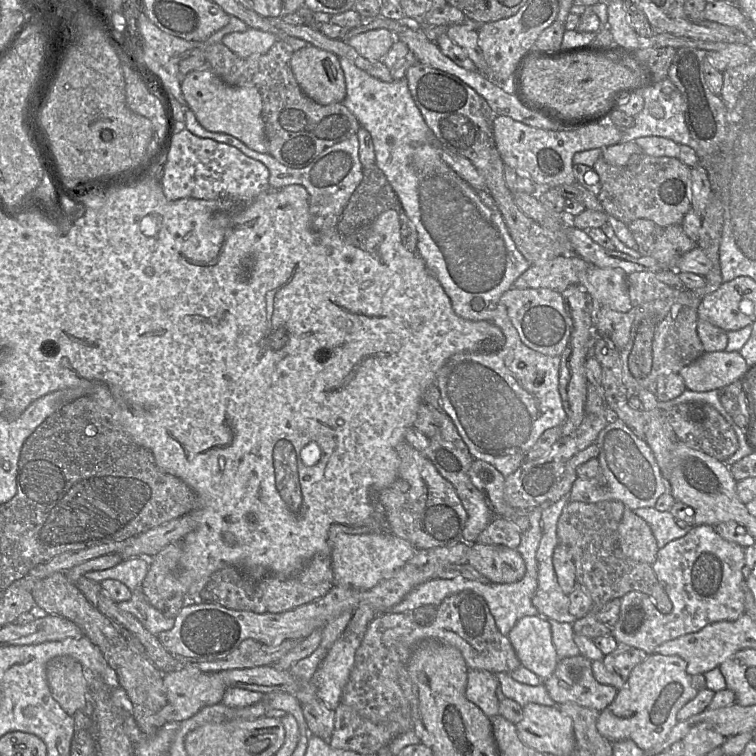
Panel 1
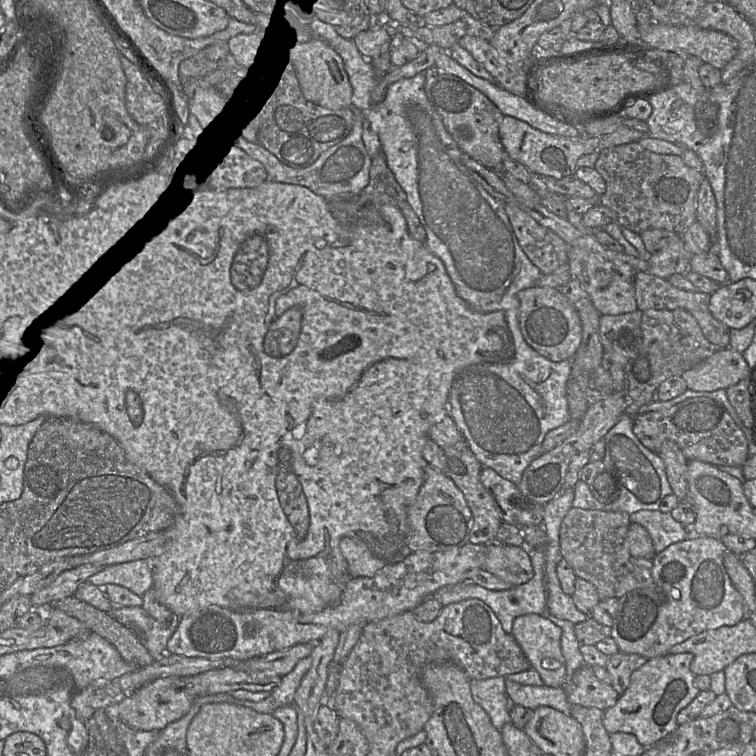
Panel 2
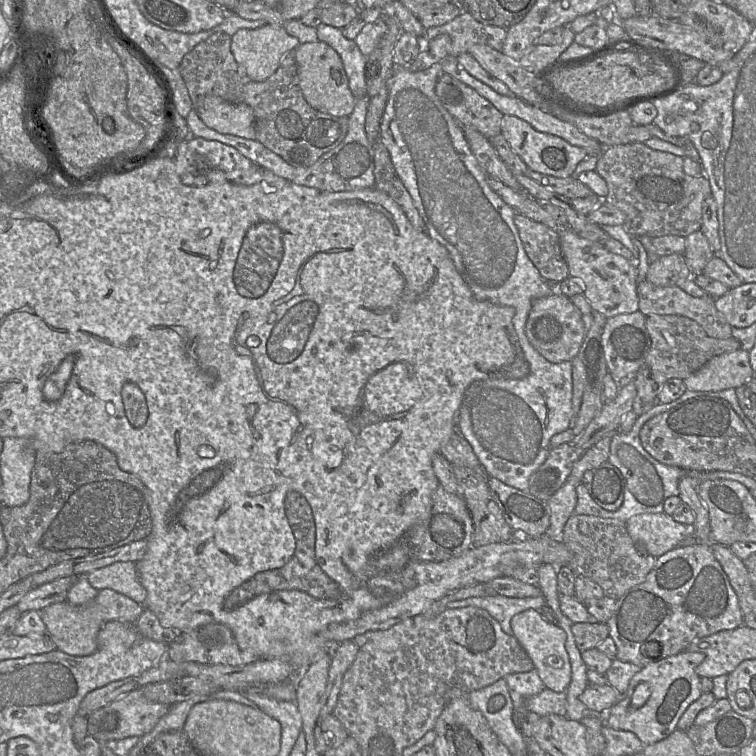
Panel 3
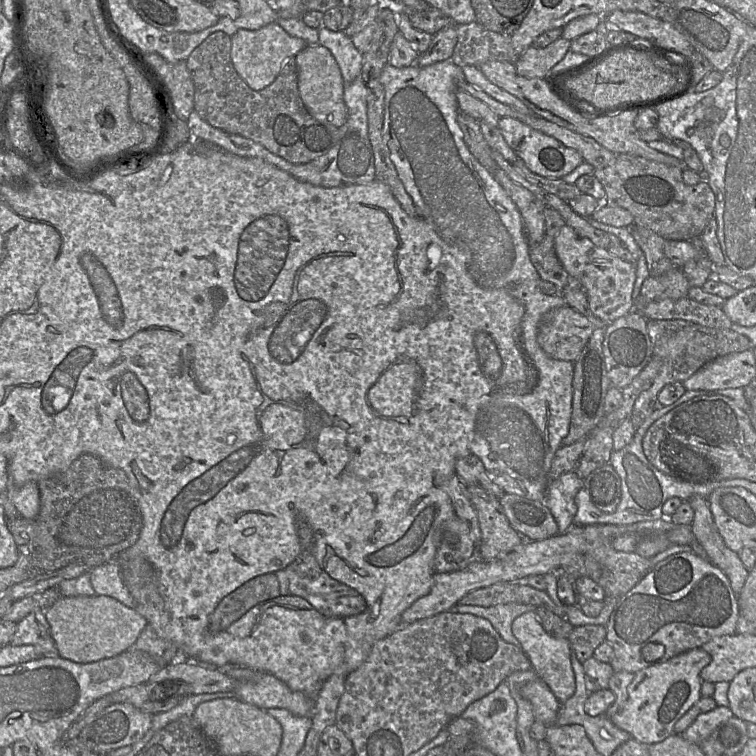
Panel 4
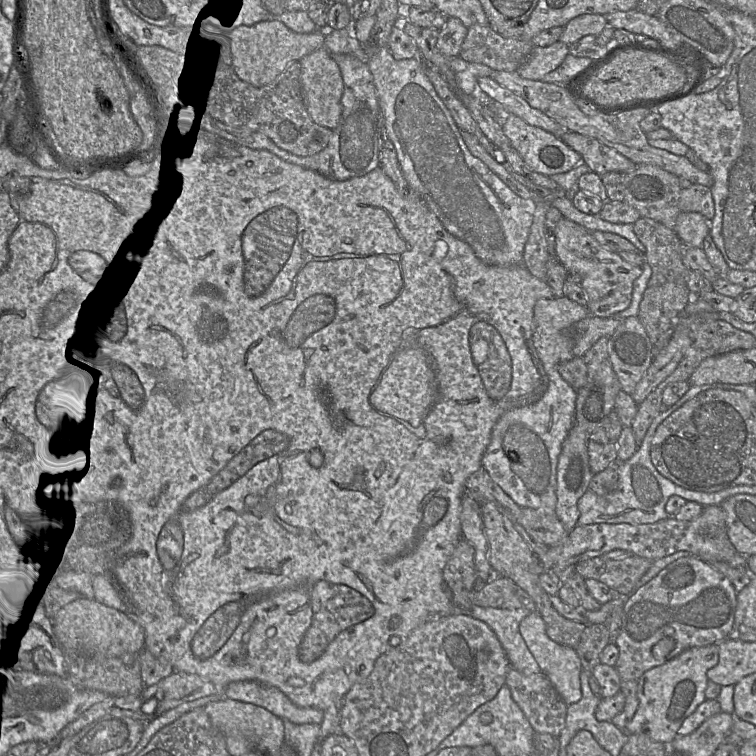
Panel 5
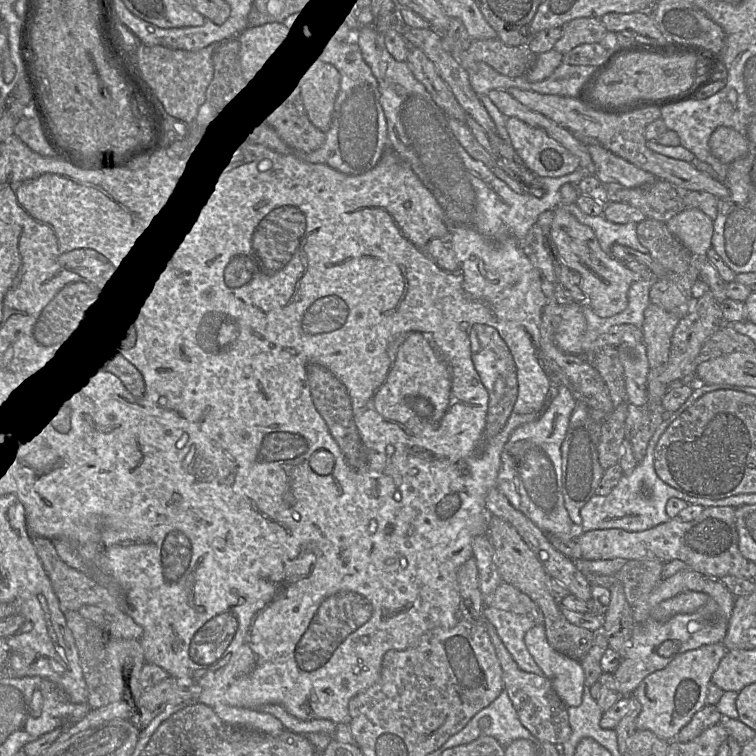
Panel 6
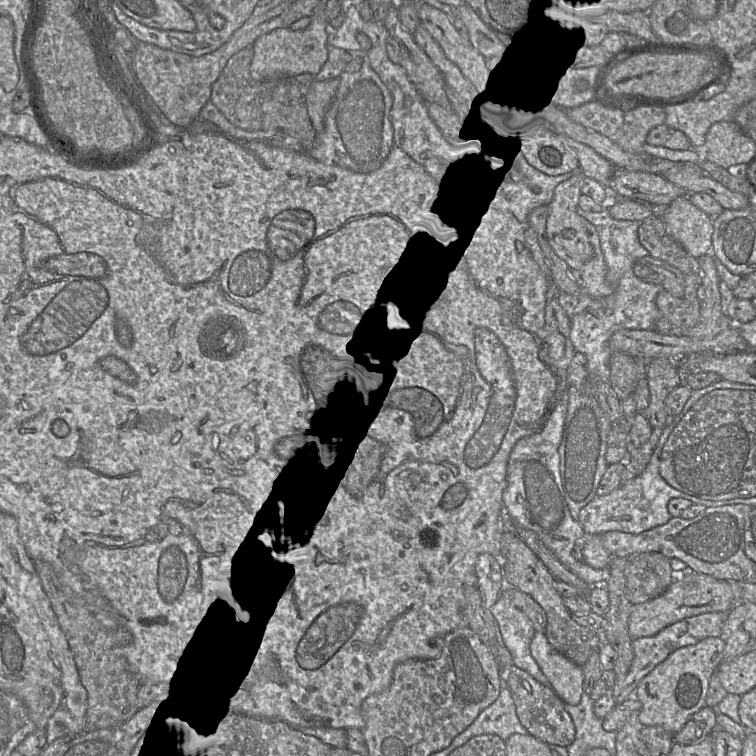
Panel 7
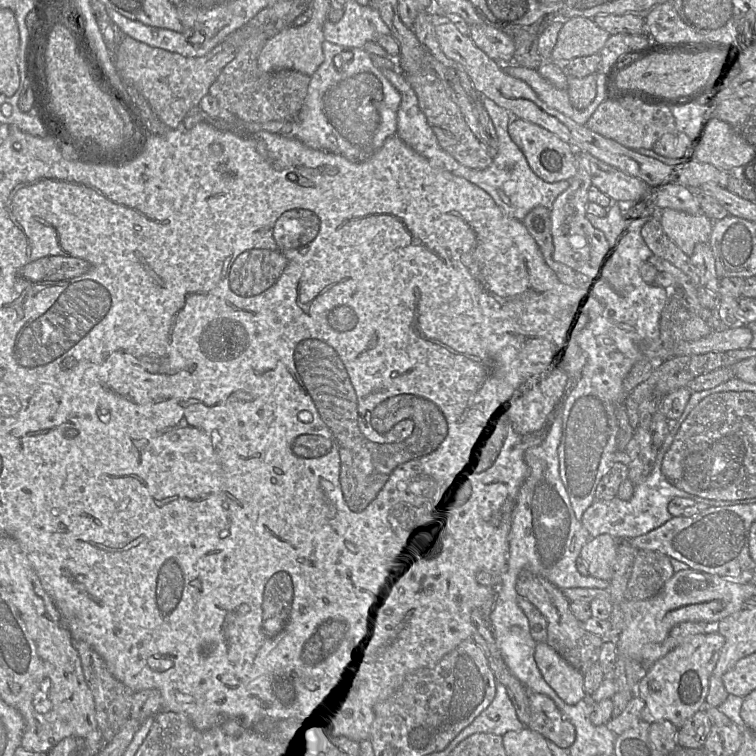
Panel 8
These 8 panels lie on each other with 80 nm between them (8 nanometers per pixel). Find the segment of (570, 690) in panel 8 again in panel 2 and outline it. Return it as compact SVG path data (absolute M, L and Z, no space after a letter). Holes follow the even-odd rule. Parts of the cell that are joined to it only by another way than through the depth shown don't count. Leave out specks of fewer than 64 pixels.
M525 614L513 622L512 636L544 684L553 688L564 687L567 681L566 663L561 651L561 634L562 630L542 615Z

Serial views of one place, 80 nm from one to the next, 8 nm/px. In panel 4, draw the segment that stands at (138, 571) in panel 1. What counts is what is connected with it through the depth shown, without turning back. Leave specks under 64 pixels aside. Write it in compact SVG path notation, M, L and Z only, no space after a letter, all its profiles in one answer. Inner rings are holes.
M110 561L93 568L90 571L90 580L95 595L109 596L134 608L135 601L124 584L119 562Z

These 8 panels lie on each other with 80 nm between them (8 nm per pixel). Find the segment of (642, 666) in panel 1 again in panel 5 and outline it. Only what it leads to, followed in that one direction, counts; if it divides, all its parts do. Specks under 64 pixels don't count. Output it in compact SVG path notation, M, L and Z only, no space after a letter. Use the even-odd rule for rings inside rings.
M718 644L692 647L666 663L651 668L637 680L639 705L626 726L629 734L645 734L669 745L678 735L683 721L706 699L707 671L719 661Z

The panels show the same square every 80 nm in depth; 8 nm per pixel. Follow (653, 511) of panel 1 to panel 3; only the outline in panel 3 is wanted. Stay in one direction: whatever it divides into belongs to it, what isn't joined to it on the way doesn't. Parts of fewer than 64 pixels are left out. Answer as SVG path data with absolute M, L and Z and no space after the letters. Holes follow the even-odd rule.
M665 512L639 514L626 522L627 532L638 551L655 558L678 547L688 536L689 527L693 526L676 522Z

